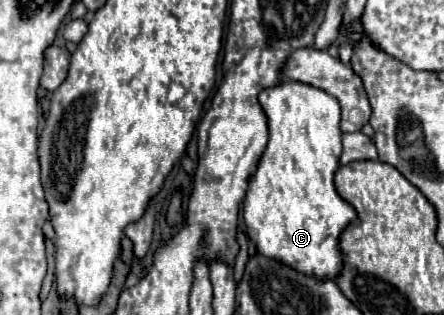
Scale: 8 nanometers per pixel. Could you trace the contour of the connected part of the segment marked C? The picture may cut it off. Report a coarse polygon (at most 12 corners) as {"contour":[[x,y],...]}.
{"contour":[[259,93],[269,143],[243,221],[257,253],[343,269],[339,101]]}

